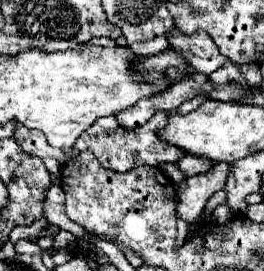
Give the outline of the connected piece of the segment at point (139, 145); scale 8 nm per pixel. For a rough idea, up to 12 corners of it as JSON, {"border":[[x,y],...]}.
{"border":[[167,112],[145,126],[121,128],[99,118],[77,138],[105,168],[127,172],[141,164],[177,162],[185,152],[157,130]]}

